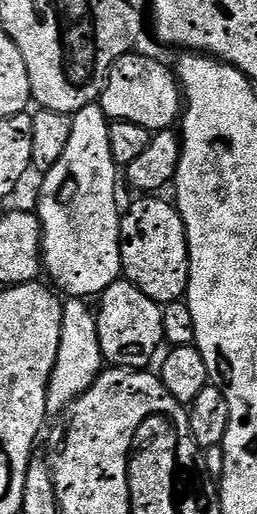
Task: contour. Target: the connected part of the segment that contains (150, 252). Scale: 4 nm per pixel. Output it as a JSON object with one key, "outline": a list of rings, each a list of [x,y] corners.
{"outline":[[[137,198],[124,213],[121,222],[121,265],[124,279],[129,280],[147,298],[162,306],[178,303],[189,291],[189,239],[181,213],[172,203],[161,198]]]}

